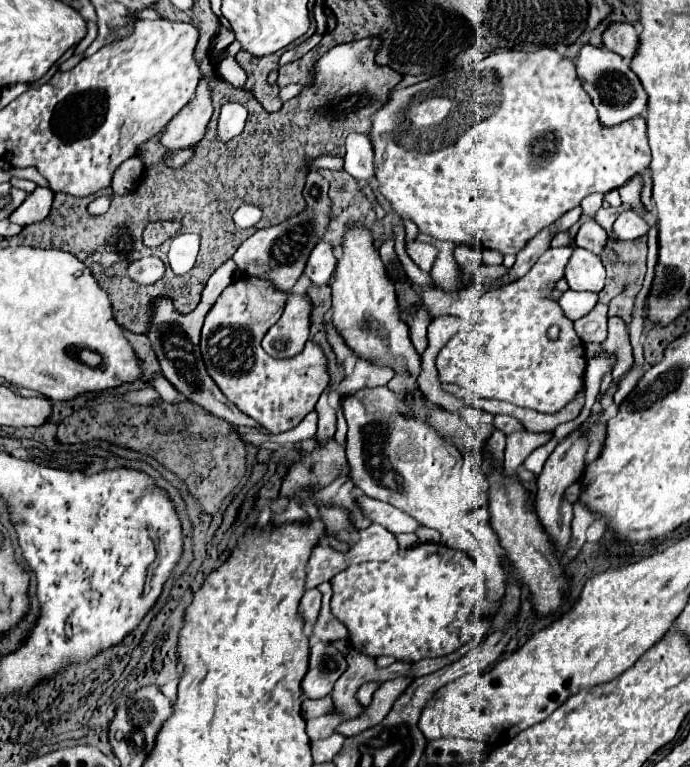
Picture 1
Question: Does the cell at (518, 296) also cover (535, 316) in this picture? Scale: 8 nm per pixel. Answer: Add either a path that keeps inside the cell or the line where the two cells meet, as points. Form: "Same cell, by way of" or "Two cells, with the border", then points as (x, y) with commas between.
Same cell, by way of (526, 300), (526, 322)

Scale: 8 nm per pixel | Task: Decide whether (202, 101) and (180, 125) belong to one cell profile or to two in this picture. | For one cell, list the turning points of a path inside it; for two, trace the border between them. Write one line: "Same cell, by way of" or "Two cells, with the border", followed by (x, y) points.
Same cell, by way of (183, 122)

